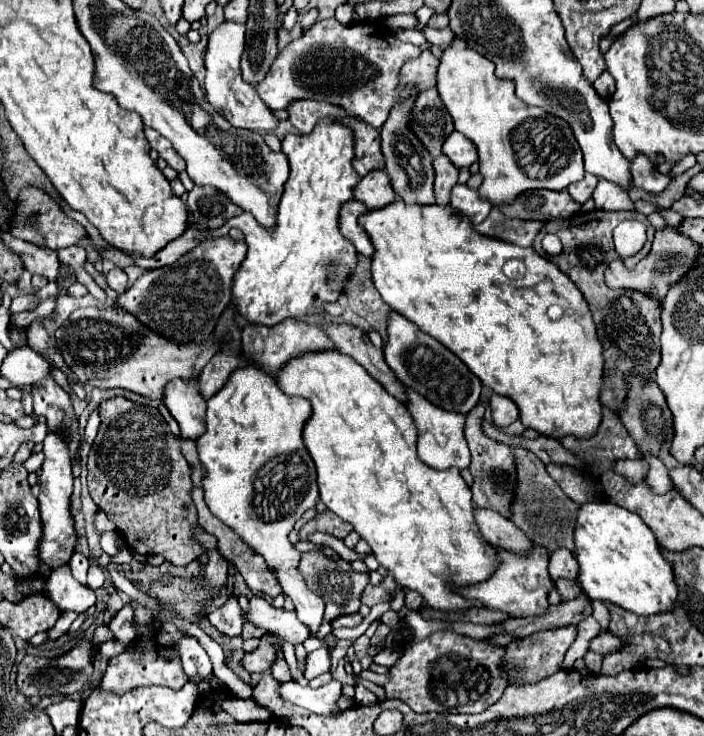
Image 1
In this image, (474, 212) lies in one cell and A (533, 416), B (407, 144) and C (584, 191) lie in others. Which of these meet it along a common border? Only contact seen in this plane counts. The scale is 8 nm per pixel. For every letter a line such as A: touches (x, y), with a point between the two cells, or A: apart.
A: touches (461, 214)
B: apart
C: apart

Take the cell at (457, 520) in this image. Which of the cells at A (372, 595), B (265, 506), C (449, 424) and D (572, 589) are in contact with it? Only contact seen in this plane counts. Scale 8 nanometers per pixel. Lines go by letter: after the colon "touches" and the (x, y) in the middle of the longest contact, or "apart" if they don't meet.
A: touches (394, 579)
B: touches (303, 429)
C: touches (416, 445)
D: apart

